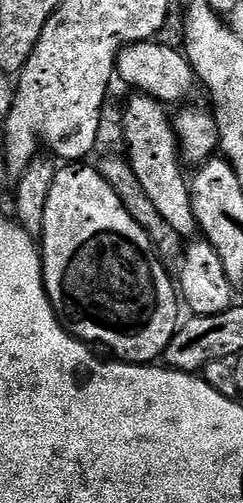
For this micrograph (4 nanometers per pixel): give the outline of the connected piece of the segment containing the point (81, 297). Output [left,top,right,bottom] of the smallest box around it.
[42,164,181,363]

